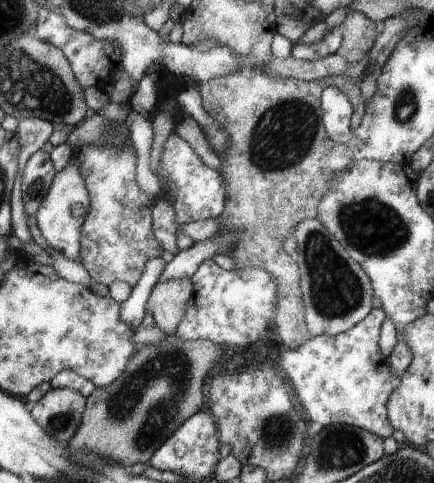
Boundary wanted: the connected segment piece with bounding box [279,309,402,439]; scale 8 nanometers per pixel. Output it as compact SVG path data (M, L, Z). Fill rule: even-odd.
M372 309L364 320L346 332L337 335L318 335L296 350L287 347L280 350L279 370L292 381L292 386L295 386L303 402L304 410L307 410L308 418L312 419L317 428L328 425L358 427L383 439L392 437L396 428L389 418L388 402L401 385L402 378L393 373L389 358L381 353L379 347L381 326L386 319L387 313L384 309Z

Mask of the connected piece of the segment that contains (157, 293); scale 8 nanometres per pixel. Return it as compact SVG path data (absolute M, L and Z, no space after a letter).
M191 278L158 281L147 302L146 312L152 312L156 326L167 335L174 335L193 296Z

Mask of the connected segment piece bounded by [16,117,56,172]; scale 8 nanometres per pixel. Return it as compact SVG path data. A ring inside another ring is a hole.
M36 117L19 119L18 121L19 127L16 132L19 134L22 146L20 153L20 172L22 172L28 159L49 141L56 125Z

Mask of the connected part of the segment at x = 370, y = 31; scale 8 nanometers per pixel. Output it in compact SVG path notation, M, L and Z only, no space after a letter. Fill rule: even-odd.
M350 12L340 26L343 41L336 53L352 64L364 61L379 34L379 23L362 13Z

